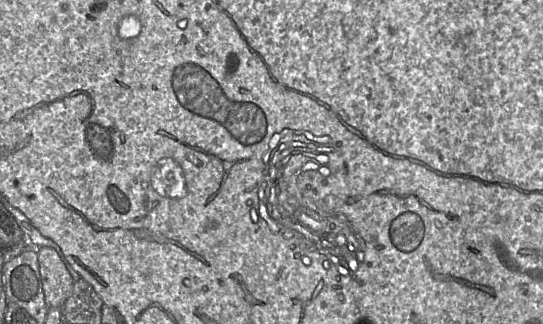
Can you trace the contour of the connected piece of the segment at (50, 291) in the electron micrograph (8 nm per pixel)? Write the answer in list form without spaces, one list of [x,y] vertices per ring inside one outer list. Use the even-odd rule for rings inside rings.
[[[53,248],[36,249],[46,304],[50,308],[62,308],[73,292],[73,278]]]

